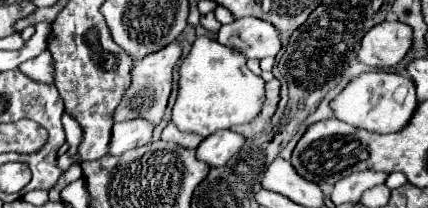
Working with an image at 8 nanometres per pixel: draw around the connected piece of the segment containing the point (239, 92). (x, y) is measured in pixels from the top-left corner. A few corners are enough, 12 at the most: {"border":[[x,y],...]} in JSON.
{"border":[[198,36],[172,122],[206,138],[260,112],[264,80]]}

